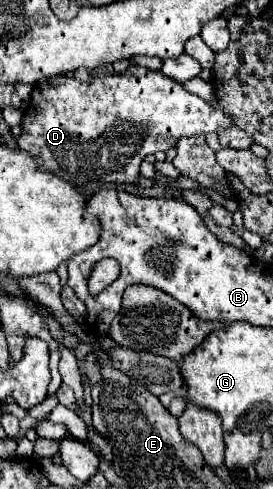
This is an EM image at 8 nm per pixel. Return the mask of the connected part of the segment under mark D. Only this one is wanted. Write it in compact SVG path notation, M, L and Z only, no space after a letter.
M130 65L122 75L108 73L104 79L96 77L90 83L80 83L66 75L36 83L32 101L22 119L22 135L18 137L18 147L28 151L32 157L42 159L40 167L44 171L64 177L68 183L136 183L144 157L154 155L156 151L172 149L184 135L190 137L218 133L230 127L234 127L234 121L224 113L224 107L210 105L198 95L186 91L184 85L172 77L166 77L162 71Z

